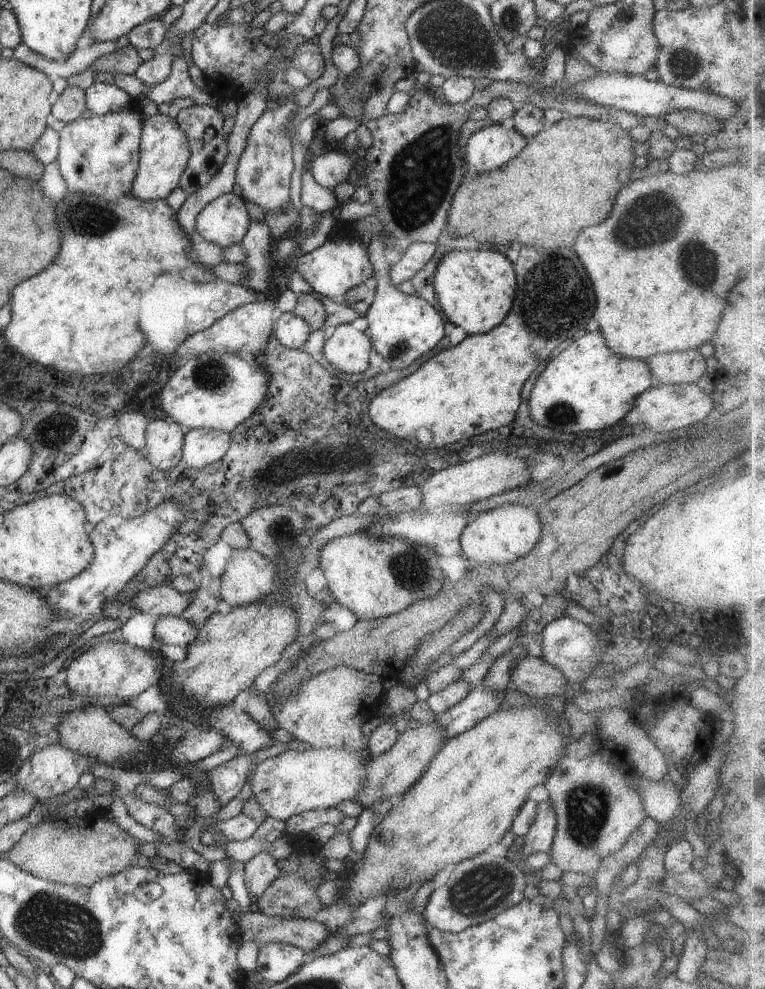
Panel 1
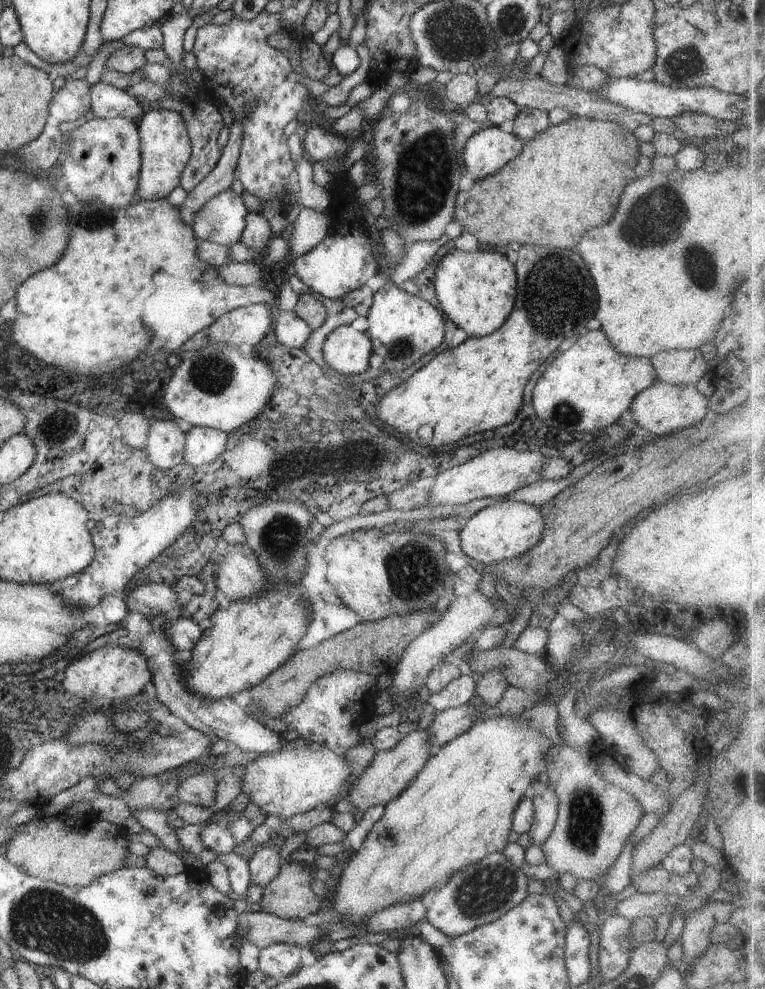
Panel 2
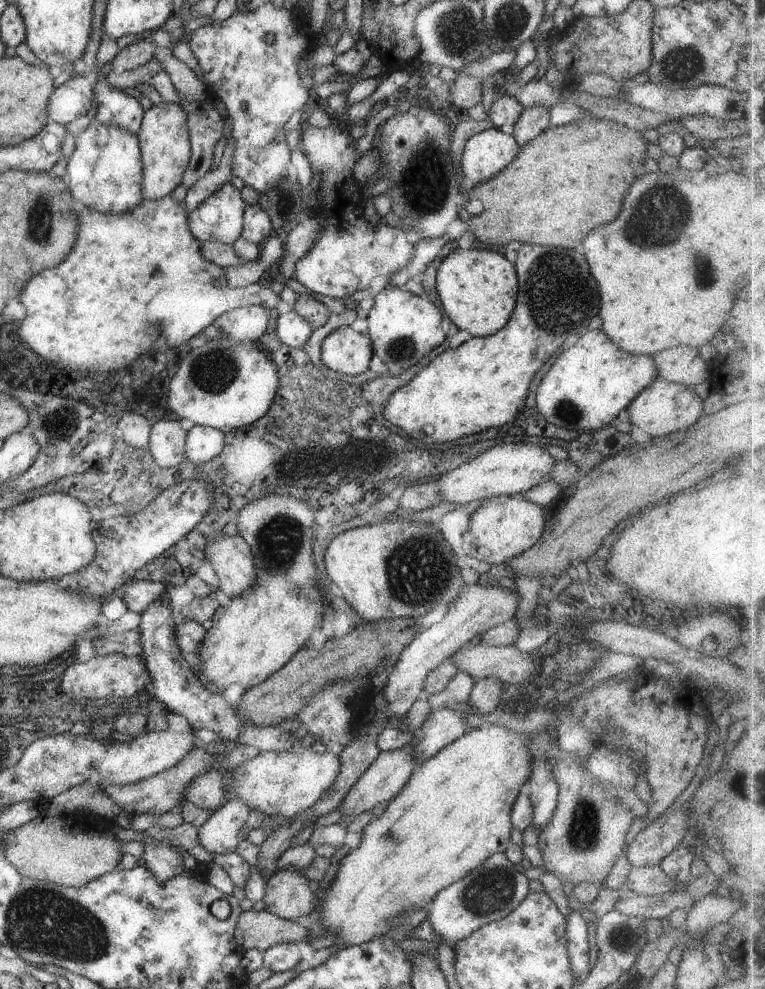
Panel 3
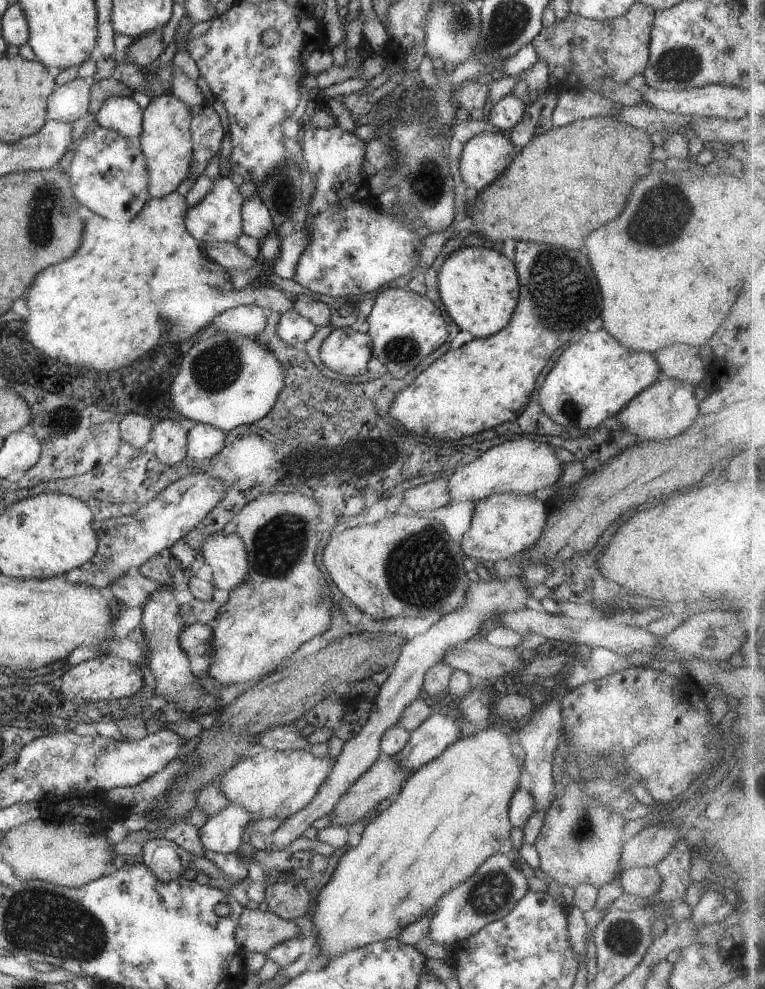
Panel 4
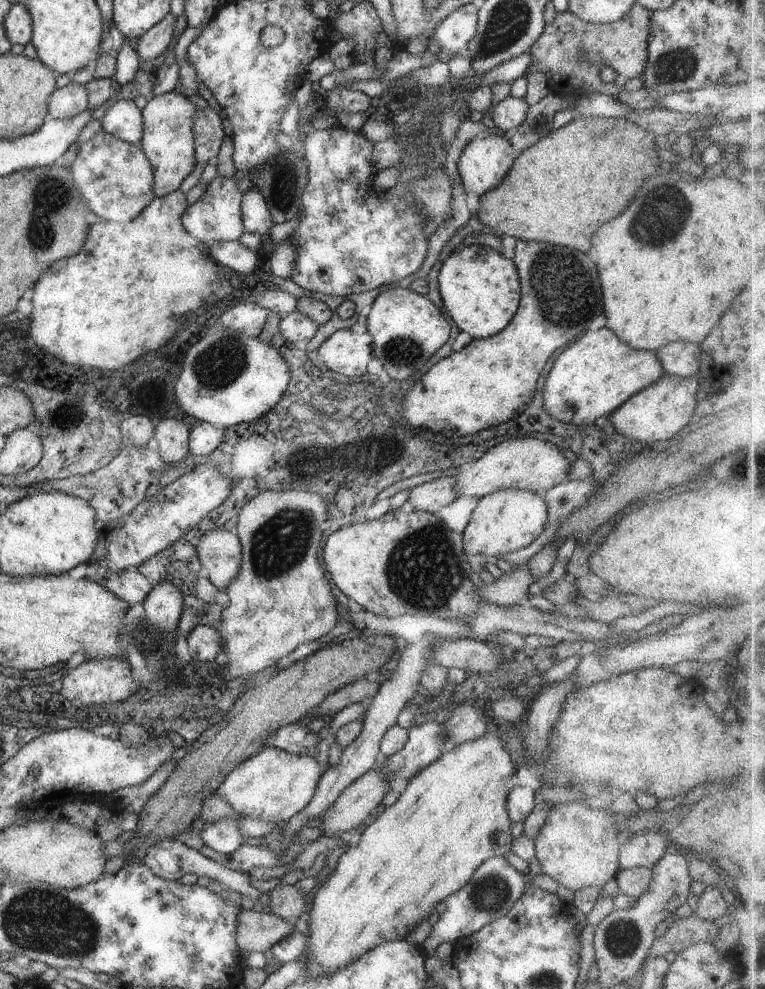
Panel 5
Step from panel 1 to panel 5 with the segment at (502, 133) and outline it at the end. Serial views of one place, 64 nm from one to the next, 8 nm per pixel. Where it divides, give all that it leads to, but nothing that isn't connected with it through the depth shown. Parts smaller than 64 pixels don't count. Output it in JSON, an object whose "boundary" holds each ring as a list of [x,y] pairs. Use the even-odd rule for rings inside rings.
{"boundary":[[[489,131],[468,141],[457,162],[457,169],[462,178],[466,194],[476,194],[479,198],[502,182],[518,153],[502,133]]]}

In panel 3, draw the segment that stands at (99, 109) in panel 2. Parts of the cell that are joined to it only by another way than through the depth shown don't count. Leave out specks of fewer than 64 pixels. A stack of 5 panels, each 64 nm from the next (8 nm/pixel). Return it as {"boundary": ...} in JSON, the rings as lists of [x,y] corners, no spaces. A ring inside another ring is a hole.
{"boundary":[[[96,80],[93,102],[97,106],[95,121],[117,123],[122,128],[128,128],[128,132],[132,130],[132,134],[138,135],[145,112],[138,99],[110,87],[103,80]]]}

